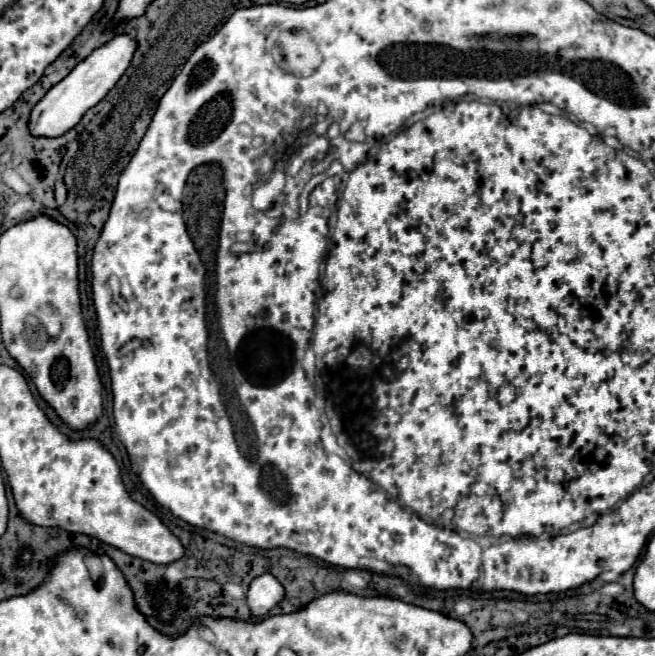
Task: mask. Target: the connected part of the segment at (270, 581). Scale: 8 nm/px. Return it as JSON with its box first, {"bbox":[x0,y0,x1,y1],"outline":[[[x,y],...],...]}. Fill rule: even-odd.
{"bbox":[246,573,284,617],"outline":[[[270,573],[256,577],[249,585],[246,594],[247,604],[254,617],[267,615],[274,605],[284,597],[284,587]]]}

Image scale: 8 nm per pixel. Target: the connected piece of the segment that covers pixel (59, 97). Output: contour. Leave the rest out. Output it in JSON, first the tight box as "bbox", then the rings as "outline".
{"bbox":[30,33,138,137],"outline":[[[118,33],[108,43],[94,49],[84,61],[80,61],[60,83],[56,83],[32,109],[30,117],[30,131],[40,133],[42,137],[60,137],[60,133],[66,133],[74,125],[78,125],[80,117],[94,107],[98,101],[104,99],[104,95],[116,85],[116,81],[124,75],[128,69],[134,51],[138,49],[138,41],[130,35]]]}

